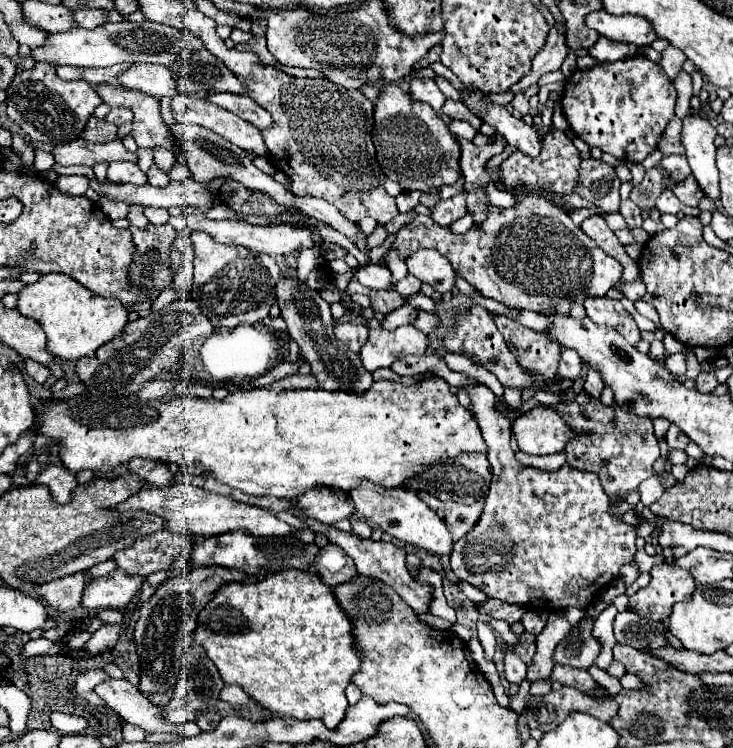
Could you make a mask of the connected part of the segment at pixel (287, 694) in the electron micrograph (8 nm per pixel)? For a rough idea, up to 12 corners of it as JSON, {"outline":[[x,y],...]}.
{"outline":[[302,570],[222,586],[194,642],[264,710],[330,730],[362,664]]}

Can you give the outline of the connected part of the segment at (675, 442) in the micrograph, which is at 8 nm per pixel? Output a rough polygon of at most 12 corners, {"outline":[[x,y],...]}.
{"outline":[[672,424],[668,428],[668,448],[684,450],[688,436]]}

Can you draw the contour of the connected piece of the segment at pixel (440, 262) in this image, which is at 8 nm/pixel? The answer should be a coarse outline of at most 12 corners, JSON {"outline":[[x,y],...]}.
{"outline":[[418,250],[408,272],[438,292],[456,282],[452,264],[436,250]]}

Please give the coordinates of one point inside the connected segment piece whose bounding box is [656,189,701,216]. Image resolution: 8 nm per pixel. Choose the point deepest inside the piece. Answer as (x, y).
(667, 202)

